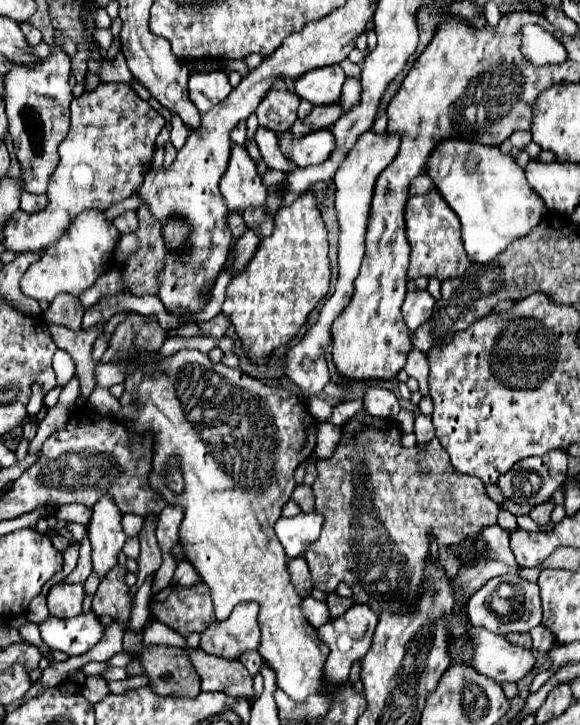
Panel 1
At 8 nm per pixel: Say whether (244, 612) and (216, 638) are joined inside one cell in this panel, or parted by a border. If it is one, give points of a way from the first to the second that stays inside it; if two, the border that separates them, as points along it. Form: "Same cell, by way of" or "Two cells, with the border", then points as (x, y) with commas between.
Same cell, by way of (228, 625)

